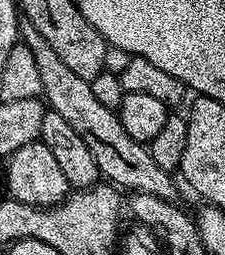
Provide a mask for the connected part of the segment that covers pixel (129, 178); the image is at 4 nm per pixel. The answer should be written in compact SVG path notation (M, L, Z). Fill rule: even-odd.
M20 18L19 38L25 45L29 45L29 49L33 49L33 58L37 60L37 70L41 76L42 98L46 106L61 113L61 117L65 117L70 127L80 135L81 141L89 145L93 161L97 161L100 176L127 193L143 192L153 197L174 200L176 196L175 183L171 180L174 179L172 172L161 169L161 165L153 161L148 144L133 141L129 133L125 133L125 125L121 125L119 112L105 109L105 105L97 101L91 88L91 80L77 77L77 73L73 73L73 69L69 69L69 65L65 65L65 61L57 57L49 41L45 41L45 37L41 37L37 29L33 29L28 19Z

